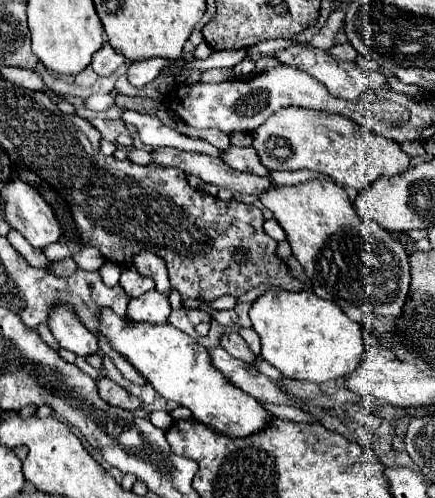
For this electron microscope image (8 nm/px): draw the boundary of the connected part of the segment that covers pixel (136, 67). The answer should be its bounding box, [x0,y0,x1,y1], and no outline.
[127,57,171,87]

